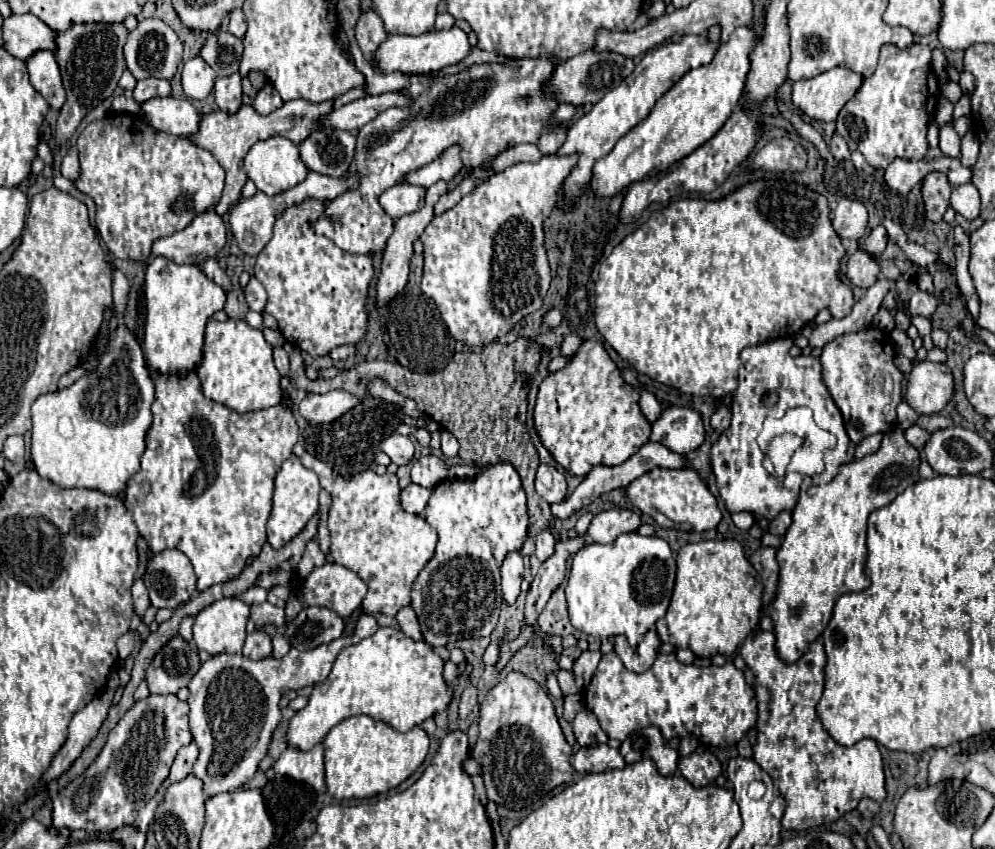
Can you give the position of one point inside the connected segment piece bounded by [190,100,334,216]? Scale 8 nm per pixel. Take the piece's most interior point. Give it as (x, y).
(228, 136)

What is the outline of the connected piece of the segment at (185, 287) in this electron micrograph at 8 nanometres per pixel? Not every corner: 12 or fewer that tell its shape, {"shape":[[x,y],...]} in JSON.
{"shape":[[196,264],[146,268],[144,354],[194,370],[226,292]]}

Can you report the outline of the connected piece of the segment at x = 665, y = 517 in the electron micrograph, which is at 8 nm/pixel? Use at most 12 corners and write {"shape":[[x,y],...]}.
{"shape":[[654,468],[626,492],[664,528],[704,532],[722,518],[688,468]]}

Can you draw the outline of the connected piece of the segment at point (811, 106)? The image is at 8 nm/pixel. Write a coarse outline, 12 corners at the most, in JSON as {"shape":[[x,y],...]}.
{"shape":[[832,68],[794,82],[792,102],[820,122],[832,122],[864,76]]}

